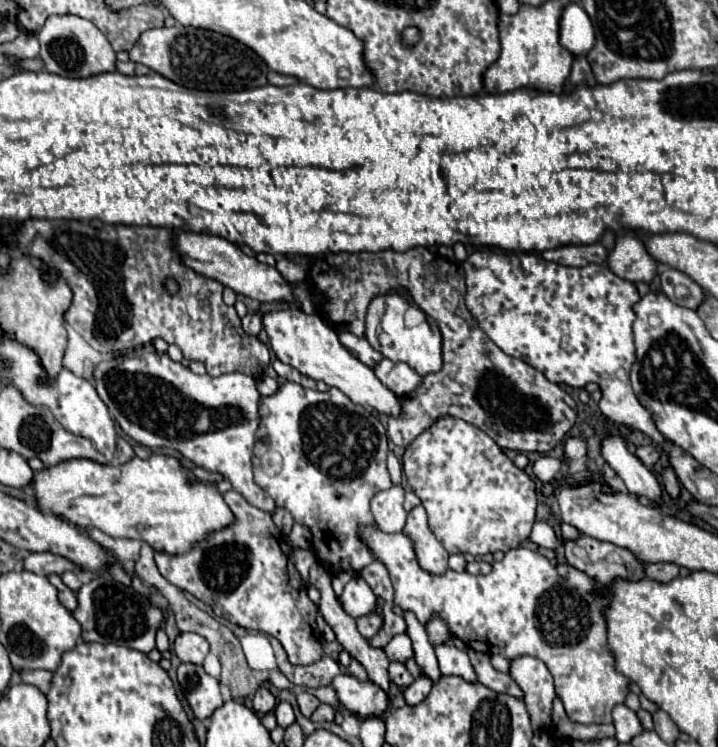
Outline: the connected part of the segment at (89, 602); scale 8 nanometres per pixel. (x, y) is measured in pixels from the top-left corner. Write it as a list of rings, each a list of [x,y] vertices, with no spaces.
[[[102,575],[82,585],[78,591],[78,609],[72,613],[82,625],[82,639],[96,643],[116,643],[142,653],[150,653],[156,647],[156,631],[162,627],[164,613],[154,607],[152,601],[144,601],[132,587],[124,587],[110,575]]]

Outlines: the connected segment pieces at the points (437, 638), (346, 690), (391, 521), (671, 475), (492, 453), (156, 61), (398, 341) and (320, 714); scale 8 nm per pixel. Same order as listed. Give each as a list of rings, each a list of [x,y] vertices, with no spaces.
[[[434,619],[434,621],[430,621],[430,623],[426,623],[426,631],[428,631],[428,635],[430,635],[430,641],[434,643],[434,645],[440,645],[440,643],[444,643],[452,633],[450,633],[450,629],[446,627],[446,623],[442,621],[442,619]]]
[[[340,673],[330,685],[336,691],[340,705],[358,717],[382,717],[390,707],[388,695],[380,687],[358,681],[354,675]]]
[[[390,487],[386,491],[378,491],[372,497],[372,515],[374,523],[384,533],[398,533],[406,525],[406,511],[402,507],[404,501],[404,489],[402,487]]]
[[[666,469],[662,473],[662,483],[664,483],[664,489],[668,491],[668,495],[672,499],[680,497],[680,483],[678,483],[678,477],[676,477],[676,473],[672,469]]]
[[[442,417],[406,447],[402,465],[410,487],[422,499],[432,533],[448,553],[506,553],[528,539],[536,519],[536,485],[474,425]]]
[[[160,27],[140,35],[140,41],[130,49],[130,61],[142,63],[162,77],[200,91],[244,91],[266,85],[266,63],[240,41],[196,27]]]
[[[398,289],[386,295],[374,297],[366,313],[366,339],[386,359],[408,363],[412,369],[416,369],[424,377],[428,373],[438,371],[442,365],[442,337],[434,337],[434,331],[430,329],[428,321],[422,321],[416,327],[404,325],[404,313],[410,307],[410,303],[412,299],[406,289]]]
[[[320,705],[310,719],[312,721],[334,721],[334,713],[336,711],[332,709],[332,705]]]

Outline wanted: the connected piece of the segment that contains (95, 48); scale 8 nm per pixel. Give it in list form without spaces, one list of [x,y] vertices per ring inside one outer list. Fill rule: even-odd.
[[[72,15],[48,17],[44,29],[38,33],[38,41],[40,41],[40,59],[44,61],[44,67],[50,73],[82,79],[116,71],[116,53],[110,41],[96,29],[96,25],[92,25],[86,19]]]

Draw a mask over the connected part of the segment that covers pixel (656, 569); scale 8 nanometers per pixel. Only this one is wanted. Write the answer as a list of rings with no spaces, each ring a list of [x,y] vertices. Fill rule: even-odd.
[[[649,563],[645,573],[647,577],[656,577],[656,581],[672,581],[672,577],[678,577],[680,567],[674,563]]]

